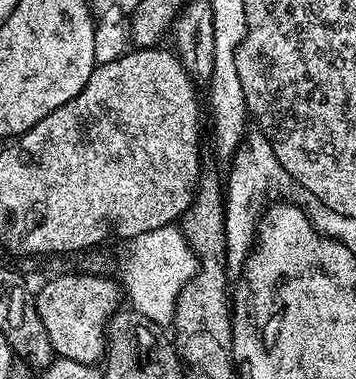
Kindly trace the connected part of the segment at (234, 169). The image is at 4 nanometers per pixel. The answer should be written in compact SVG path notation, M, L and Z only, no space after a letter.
M249 129L239 142L233 158L228 163L228 180L227 176L224 182L225 186L225 211L224 211L224 233L226 234L227 258L225 264L228 268L229 275L239 275L244 266L244 260L255 245L256 226L258 223L258 211L255 208L259 206L262 198L261 190L274 190L286 182L284 171L281 170L280 163L274 156L273 146L269 140L262 134L260 129Z

